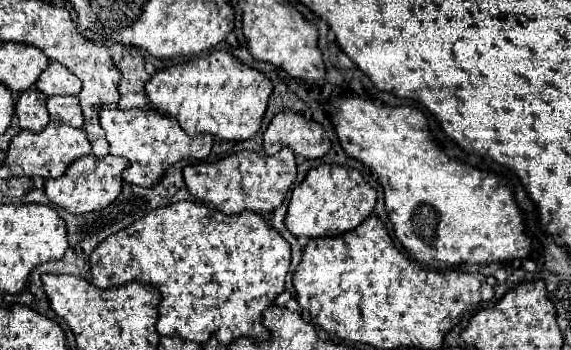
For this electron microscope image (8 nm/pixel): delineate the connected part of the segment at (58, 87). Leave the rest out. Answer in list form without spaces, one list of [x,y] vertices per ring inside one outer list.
[[[49,62],[49,66],[39,76],[35,88],[45,96],[67,96],[81,90],[81,80],[59,62]]]

